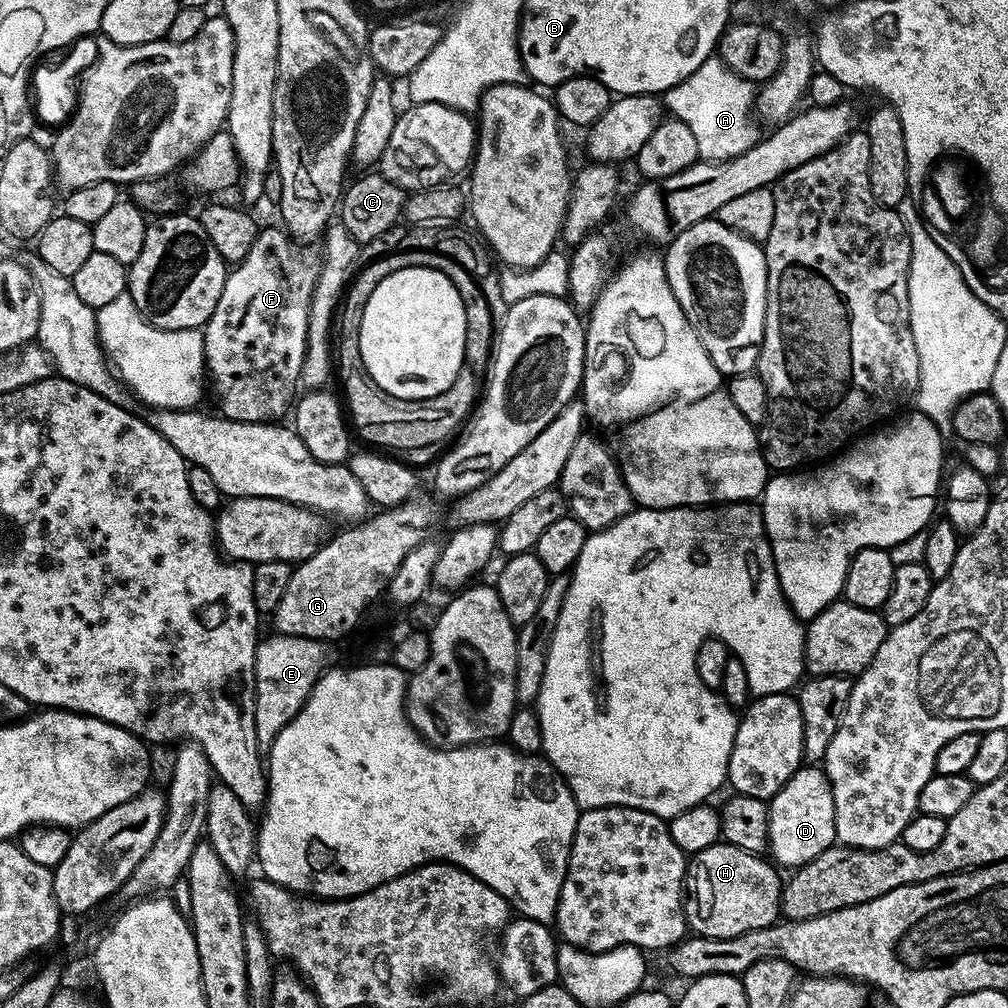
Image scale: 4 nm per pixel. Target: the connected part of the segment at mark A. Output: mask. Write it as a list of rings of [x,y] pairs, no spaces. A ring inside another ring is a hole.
[[[713,54],[698,66],[698,70],[694,70],[694,74],[690,74],[690,78],[663,93],[662,103],[675,119],[686,122],[686,126],[694,130],[694,138],[698,138],[700,147],[700,160],[715,162],[732,160],[760,143],[762,133],[752,121],[757,95],[758,88],[753,81],[738,75],[719,55]]]

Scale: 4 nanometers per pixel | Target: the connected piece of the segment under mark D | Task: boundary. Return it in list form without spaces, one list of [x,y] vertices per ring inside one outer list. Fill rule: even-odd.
[[[800,767],[788,779],[786,786],[782,786],[782,790],[778,790],[778,794],[772,797],[768,804],[768,848],[770,853],[772,852],[771,859],[777,865],[785,864],[788,870],[795,870],[810,863],[814,858],[818,858],[818,854],[822,854],[822,850],[833,847],[837,843],[835,813],[834,794],[823,767]]]

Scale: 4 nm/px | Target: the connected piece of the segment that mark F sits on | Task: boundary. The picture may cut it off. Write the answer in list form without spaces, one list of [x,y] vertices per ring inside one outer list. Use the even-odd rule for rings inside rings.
[[[261,227],[256,233],[254,246],[250,248],[250,254],[240,261],[229,271],[226,282],[222,286],[222,298],[218,298],[218,306],[214,306],[214,314],[204,325],[204,359],[206,361],[206,372],[216,383],[216,400],[220,403],[218,408],[219,415],[225,420],[237,420],[238,422],[254,422],[255,424],[266,424],[276,422],[281,419],[280,415],[284,411],[293,407],[297,399],[296,384],[301,383],[300,372],[304,369],[304,358],[308,355],[308,309],[312,307],[312,289],[316,286],[316,277],[318,275],[317,265],[312,265],[310,261],[304,260],[300,253],[301,245],[288,234],[283,227],[264,228]]]

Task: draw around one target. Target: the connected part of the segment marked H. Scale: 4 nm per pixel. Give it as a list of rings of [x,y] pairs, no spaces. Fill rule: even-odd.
[[[727,842],[706,846],[706,850],[695,853],[690,888],[696,891],[695,931],[699,935],[738,938],[738,934],[768,928],[781,919],[782,879],[775,872],[777,869],[764,858],[763,855],[747,852]]]

